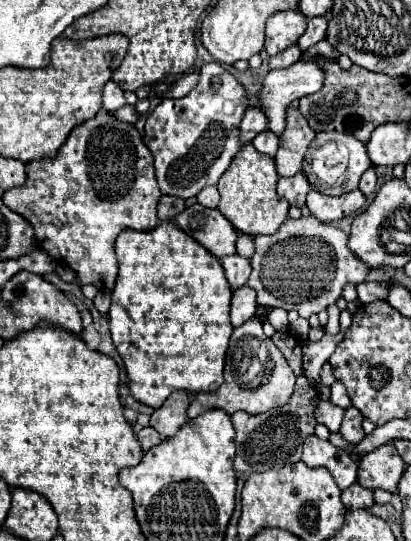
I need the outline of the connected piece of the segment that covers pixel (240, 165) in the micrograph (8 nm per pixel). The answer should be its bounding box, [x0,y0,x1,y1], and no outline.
[216,143,288,235]

